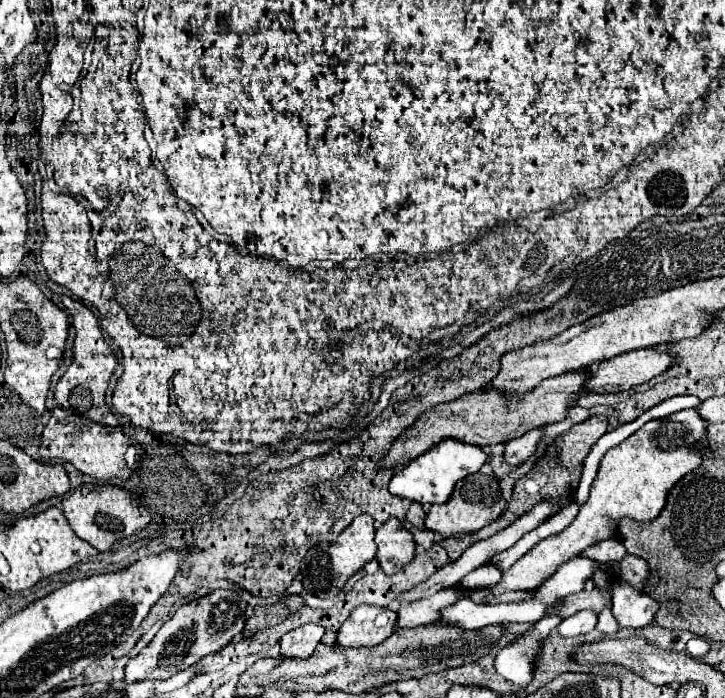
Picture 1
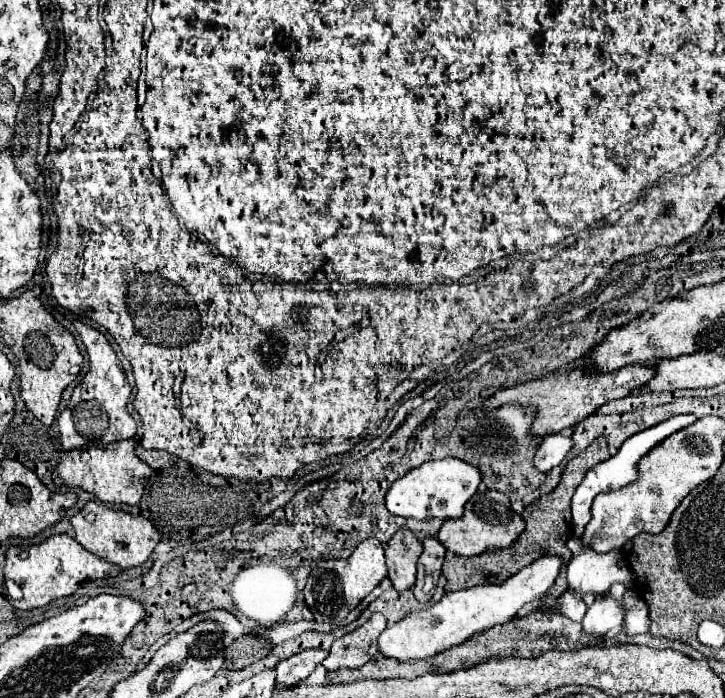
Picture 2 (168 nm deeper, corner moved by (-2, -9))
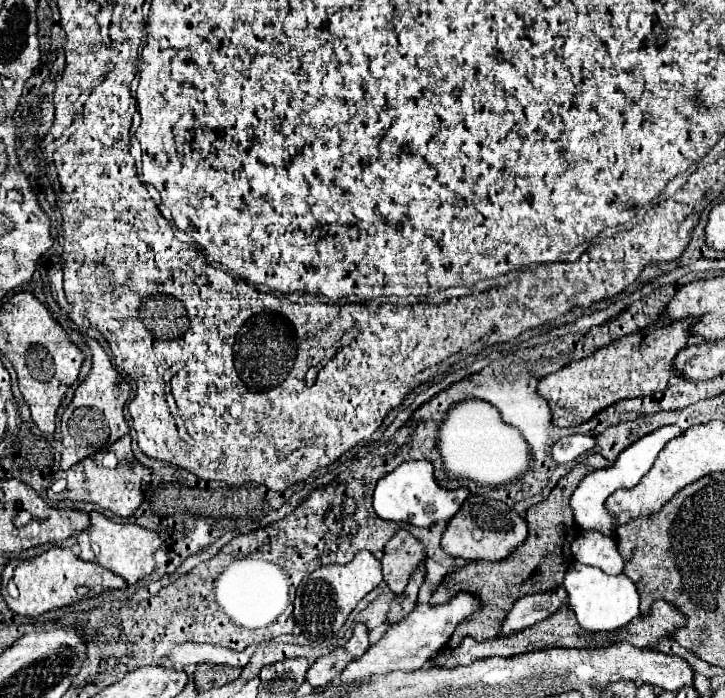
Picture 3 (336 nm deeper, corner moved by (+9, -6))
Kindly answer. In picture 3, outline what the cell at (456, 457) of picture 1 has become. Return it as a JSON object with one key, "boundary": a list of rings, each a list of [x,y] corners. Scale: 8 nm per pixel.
{"boundary":[[[414,460],[400,464],[394,472],[378,480],[374,490],[374,510],[380,518],[392,522],[404,522],[414,526],[430,526],[436,520],[448,520],[456,510],[460,510],[468,488],[444,490],[434,480],[434,464],[430,460]]]}

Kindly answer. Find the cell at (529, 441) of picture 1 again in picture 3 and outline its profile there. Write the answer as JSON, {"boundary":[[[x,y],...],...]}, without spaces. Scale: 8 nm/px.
{"boundary":[[[580,434],[562,436],[558,442],[552,444],[550,456],[554,462],[570,462],[570,460],[576,460],[578,456],[582,456],[584,452],[590,452],[592,446],[594,446],[592,436],[580,436]]]}

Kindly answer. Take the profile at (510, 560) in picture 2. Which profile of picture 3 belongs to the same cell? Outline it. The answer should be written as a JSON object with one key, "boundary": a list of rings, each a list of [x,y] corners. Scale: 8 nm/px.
{"boundary":[[[596,452],[588,454],[580,464],[576,464],[574,470],[570,470],[564,478],[558,480],[558,484],[552,488],[552,492],[546,500],[530,506],[526,510],[528,538],[508,558],[504,558],[500,562],[488,562],[488,560],[466,562],[464,568],[454,570],[444,576],[444,580],[440,582],[440,586],[436,588],[436,592],[430,598],[432,604],[448,602],[448,598],[452,598],[452,594],[456,594],[460,590],[470,590],[474,594],[480,594],[480,598],[484,598],[484,610],[480,610],[480,614],[472,614],[472,618],[468,618],[470,624],[464,622],[464,626],[460,626],[460,630],[456,630],[456,634],[452,634],[452,642],[448,642],[448,646],[458,646],[464,636],[472,636],[478,642],[484,638],[494,638],[500,632],[500,626],[504,624],[504,618],[508,616],[508,612],[516,600],[520,600],[522,596],[528,596],[528,594],[554,590],[556,586],[562,584],[562,578],[564,578],[568,566],[572,566],[570,544],[578,536],[578,530],[574,528],[574,522],[572,522],[572,510],[570,510],[568,500],[572,496],[572,490],[578,486],[578,482],[588,472],[592,472],[596,468],[608,468],[608,464],[610,462],[604,456],[600,456]]]}

